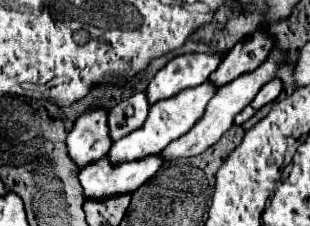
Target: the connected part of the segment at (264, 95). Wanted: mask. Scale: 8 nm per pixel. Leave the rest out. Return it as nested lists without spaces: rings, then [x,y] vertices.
[[[272,78],[270,82],[266,82],[262,88],[260,88],[260,92],[256,94],[256,98],[252,100],[252,108],[254,110],[258,110],[258,108],[262,108],[264,104],[268,104],[268,102],[272,102],[272,100],[276,100],[276,96],[282,92],[282,82],[278,80],[278,78]]]

